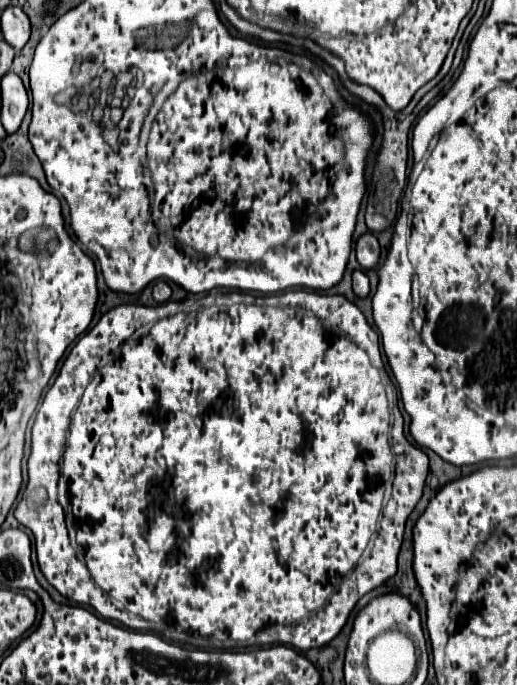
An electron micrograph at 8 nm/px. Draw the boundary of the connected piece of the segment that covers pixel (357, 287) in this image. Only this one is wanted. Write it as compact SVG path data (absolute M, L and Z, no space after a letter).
M359 269L353 271L353 291L355 291L359 297L367 297L367 293L369 293L369 279L367 279L367 275L365 275L363 271L359 271Z

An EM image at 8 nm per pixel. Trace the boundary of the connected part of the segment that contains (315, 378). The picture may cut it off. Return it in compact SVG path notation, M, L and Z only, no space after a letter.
M287 291L262 296L247 294L245 297L243 293L209 293L207 297L213 297L213 303L211 299L197 299L189 303L165 303L161 307L125 304L111 309L107 317L103 315L101 321L75 343L59 371L59 377L55 379L53 387L47 391L39 407L33 425L31 457L27 463L29 483L24 488L19 503L14 506L14 516L21 525L33 531L39 567L47 581L63 597L81 605L91 605L105 619L115 619L129 629L153 631L163 635L167 641L193 647L231 649L241 645L247 647L279 643L309 651L313 647L327 645L347 623L347 617L355 603L365 593L395 575L405 521L423 495L429 459L420 447L409 441L393 441L391 451L389 413L391 425L401 423L401 429L404 429L403 417L398 408L398 388L387 386L385 395L385 383L389 374L380 353L379 334L365 321L363 313L351 301L347 301L343 295L319 295L307 291Z

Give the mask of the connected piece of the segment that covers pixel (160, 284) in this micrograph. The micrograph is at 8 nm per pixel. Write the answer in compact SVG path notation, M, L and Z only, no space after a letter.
M157 281L153 287L153 299L157 303L165 303L171 297L171 287L165 281Z

